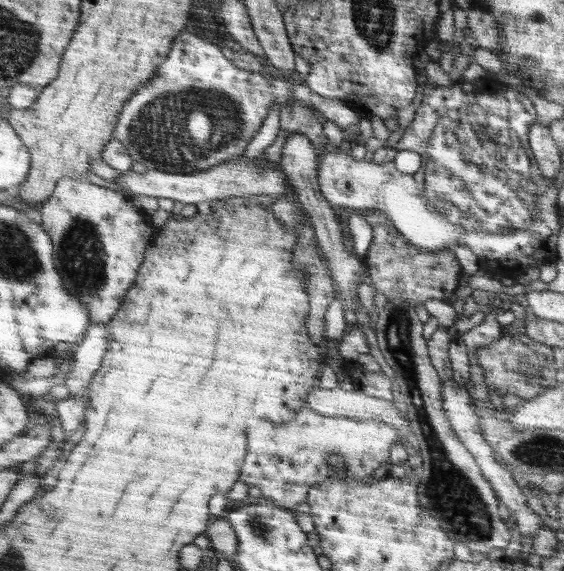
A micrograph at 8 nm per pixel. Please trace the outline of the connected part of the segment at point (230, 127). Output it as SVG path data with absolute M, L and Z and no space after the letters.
M194 29L192 30L183 30L177 36L177 42L173 42L173 50L169 50L169 58L157 68L157 74L151 78L151 82L147 86L143 86L141 90L137 90L133 94L128 102L125 102L123 106L121 115L118 118L116 125L116 134L114 138L121 140L122 144L126 146L126 150L129 151L131 157L135 162L143 164L148 170L159 170L160 172L167 172L171 174L195 174L206 172L207 170L213 169L215 166L221 165L225 162L231 162L231 160L237 160L240 154L244 153L244 150L248 148L249 142L255 138L257 130L260 130L260 127L263 126L265 117L268 116L269 110L271 110L272 104L278 104L278 102L286 103L286 100L289 99L289 96L297 96L299 100L303 103L313 104L319 113L322 113L327 120L333 121L338 127L342 128L356 128L360 121L360 114L353 110L353 108L348 107L343 103L339 103L337 100L330 100L323 98L314 94L313 91L306 86L299 84L296 86L287 86L286 82L283 80L281 82L276 81L276 86L274 84L269 84L269 80L265 78L263 73L252 72L249 70L244 70L235 66L231 63L227 57L225 57L222 47L217 42L209 40L209 38L201 37L201 34L198 34Z

